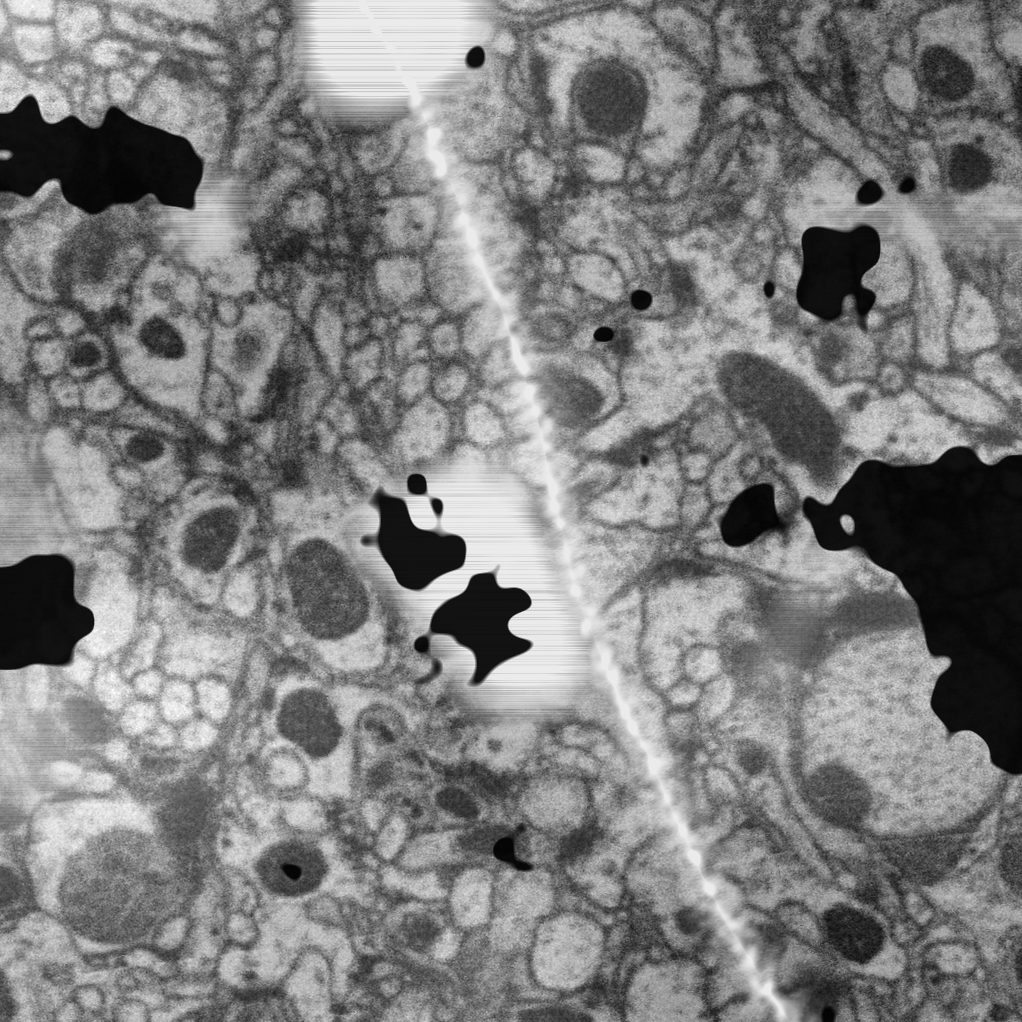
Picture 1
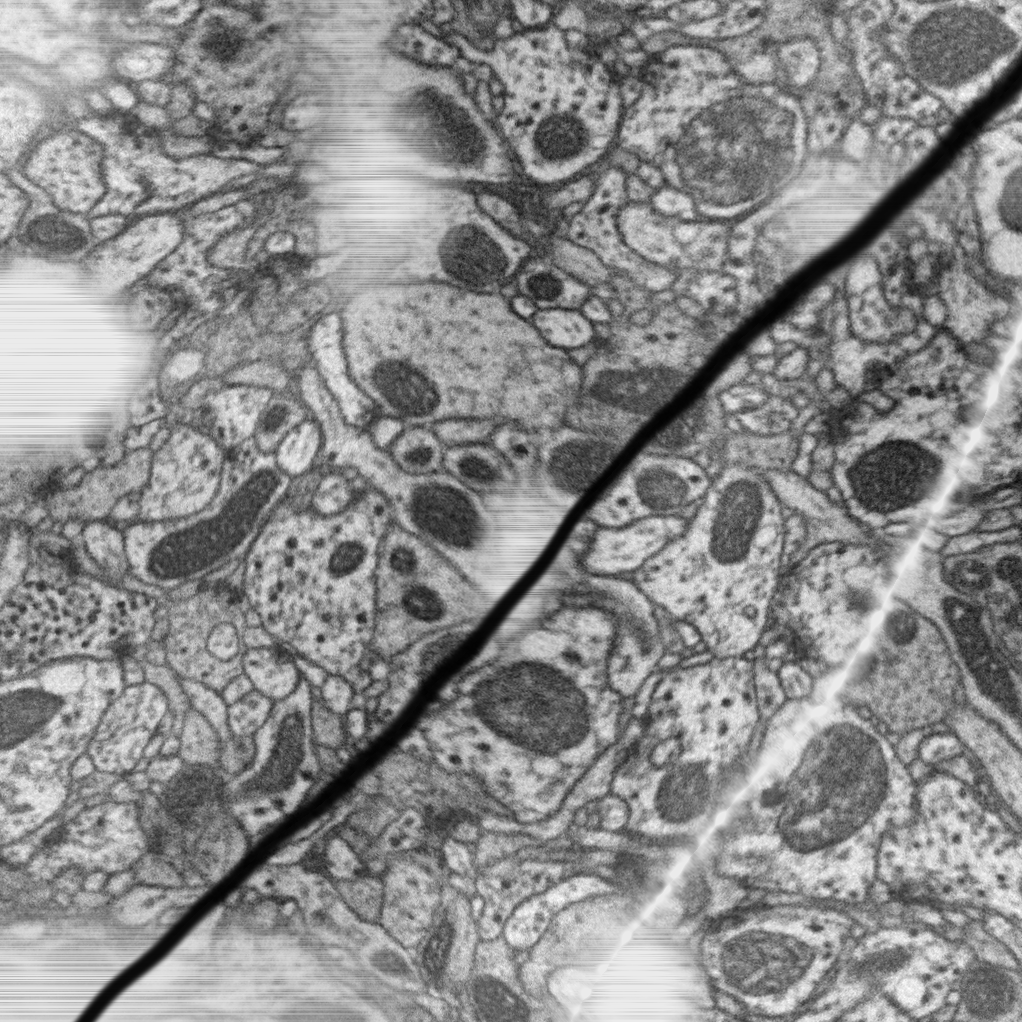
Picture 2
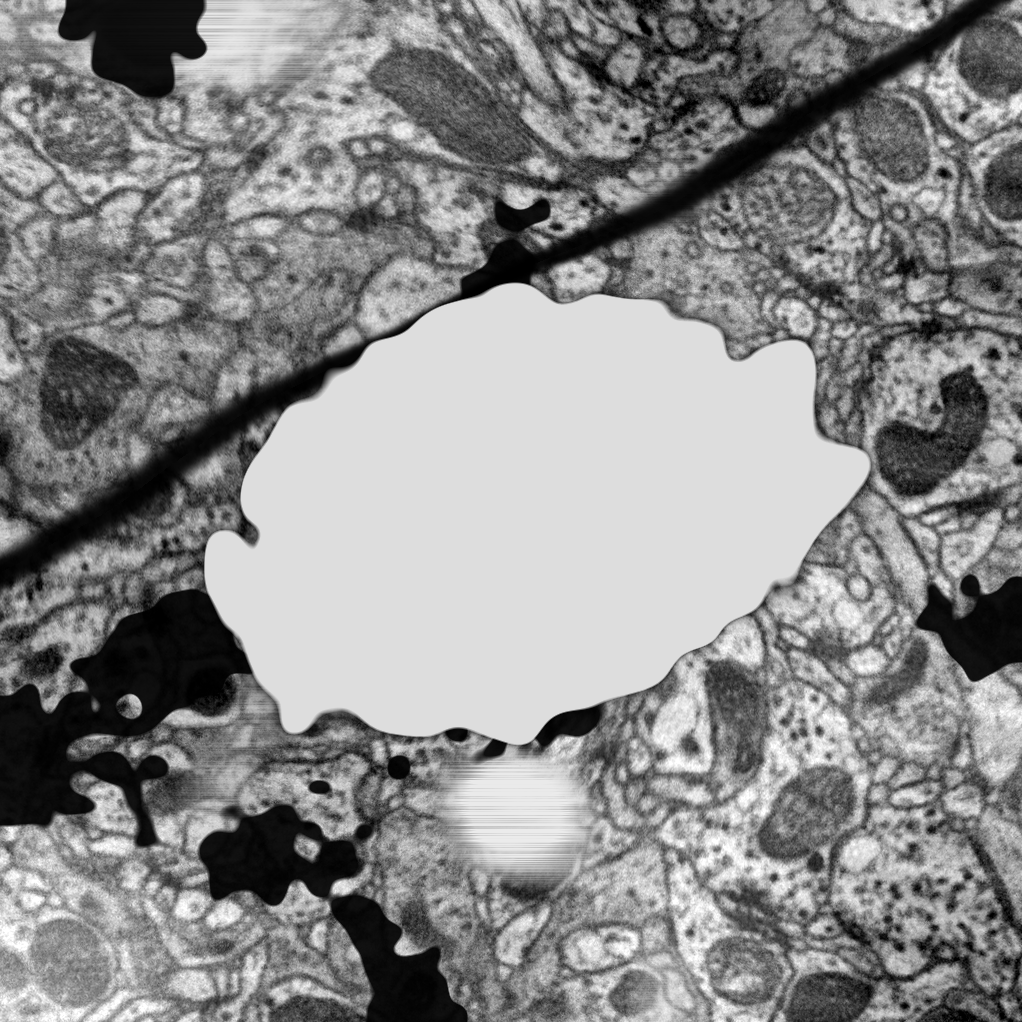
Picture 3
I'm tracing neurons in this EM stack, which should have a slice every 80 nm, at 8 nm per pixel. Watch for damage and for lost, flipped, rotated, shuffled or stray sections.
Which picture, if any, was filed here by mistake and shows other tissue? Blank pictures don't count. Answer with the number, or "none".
1

